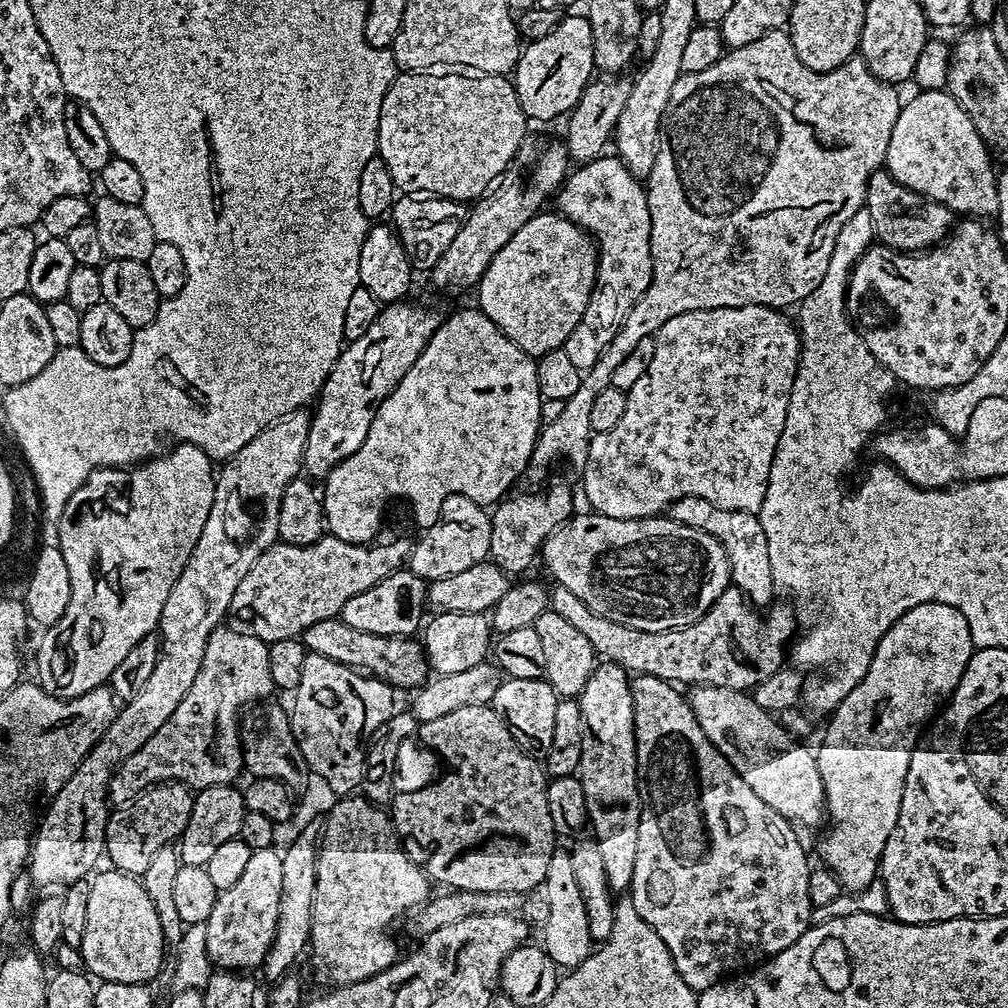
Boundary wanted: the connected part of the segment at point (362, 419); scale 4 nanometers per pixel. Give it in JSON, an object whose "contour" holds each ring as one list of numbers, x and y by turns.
{"contour":[[397,302,385,304,380,309,378,318,374,318,374,326,362,334,362,338,351,341,341,351,334,362,330,374,320,387,320,395,314,404,310,430,306,434,304,447,304,467,313,481,323,481,362,442,366,442,366,434,370,434,370,422,374,422,374,414,378,406,402,382,406,370,414,366,414,362,422,354,422,350,430,342,432,335,442,323,432,308,424,304,408,304]]}

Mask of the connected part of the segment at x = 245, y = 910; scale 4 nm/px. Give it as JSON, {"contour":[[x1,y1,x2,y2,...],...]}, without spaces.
{"contour":[[275,847,266,850,252,851,246,870,240,875,238,882,229,889,218,892,214,902,214,910,210,910,210,918,204,925,206,930,206,954,210,962,220,970,252,970,259,969,264,963,266,954,274,942,274,930,278,926,278,902,282,902,282,855]]}

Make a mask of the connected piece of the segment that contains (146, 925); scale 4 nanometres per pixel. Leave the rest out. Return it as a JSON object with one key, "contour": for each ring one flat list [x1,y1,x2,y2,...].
{"contour":[[97,871,90,880,86,928,79,947,85,969,100,982,148,984,159,974,166,951,154,902,137,877,107,871]]}

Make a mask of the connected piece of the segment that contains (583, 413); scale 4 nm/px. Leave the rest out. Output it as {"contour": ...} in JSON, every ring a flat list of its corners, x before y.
{"contour":[[777,30,775,32,767,32,762,38,758,38,754,42,750,42,750,46,742,46,741,48,733,48,725,51,718,62,714,62,714,66,708,67,707,70,701,72,686,72,681,74,678,82,674,82,674,90,670,90,670,102,666,102,666,110,662,114,662,122,660,123,660,141,656,147,656,157,654,158,654,166,650,170,650,174,646,178,646,191,648,193,648,205,650,206,650,254,652,255,652,281,650,286,646,286,646,294,642,294,642,298,638,298,638,302,634,306,634,310,630,310,630,314,626,314,626,322,622,322,622,326,618,330,618,334,614,334,614,338,610,342,610,346,606,346,606,350,602,354,598,354,598,362,594,362,594,366,590,366,590,370,583,373,578,391,565,401,562,414,559,415,554,422,543,425,539,436,536,438,536,445,532,451,532,457,528,460,526,469,526,480,529,480,529,485,536,486,541,482,549,479,552,467,559,460,569,460,576,467,576,470,583,469,586,458,588,457,588,444,592,441,593,431,590,426,590,410,594,407,594,398,598,398,598,394,602,394,602,390,612,387,612,379,614,378,614,370,618,370,618,365,622,362,622,358,626,358,626,354,630,354,630,350,634,350,634,346,638,346,638,342,642,342,642,338,647,336,655,336,656,332,666,322,670,322,670,318,678,318,678,314,686,314,694,310,706,310,707,308,741,308,742,306,750,306,751,304,761,304,767,308,777,310,788,310,788,307,799,305,800,301,805,300,810,294,810,290,814,290,814,286,818,286,818,282,822,282,822,277,826,275,826,266,830,262,830,250,834,250,834,238,838,234,838,230,842,230,842,222,846,222,858,209,864,207,864,199,866,198,866,190,868,189,868,179,870,174,874,174,881,165,884,164,886,158,886,150,890,146,890,134,894,134,894,122,898,122,898,114,902,107,902,99,895,87,891,84,886,84,877,79,876,76,870,74,864,59,858,54,853,56,843,64,841,68,835,68,829,72,815,72,810,70,798,58,798,54,794,50,794,42,788,37,787,31]]}

